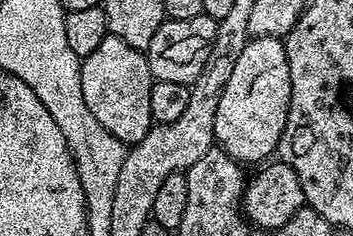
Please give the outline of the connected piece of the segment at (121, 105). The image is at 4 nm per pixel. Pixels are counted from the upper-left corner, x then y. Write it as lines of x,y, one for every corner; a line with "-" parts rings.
108,36
100,48
81,59
81,63
84,104
88,104
96,120
120,143
137,144
144,140
152,125
148,100
152,96
154,83
145,53
124,44
124,40

